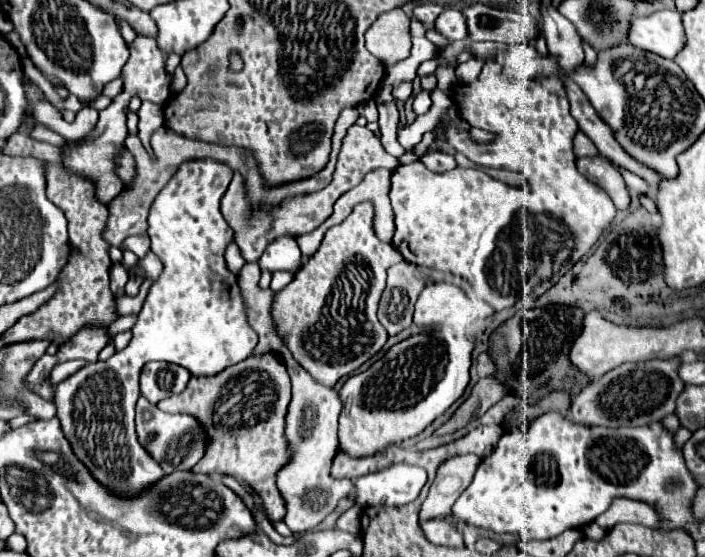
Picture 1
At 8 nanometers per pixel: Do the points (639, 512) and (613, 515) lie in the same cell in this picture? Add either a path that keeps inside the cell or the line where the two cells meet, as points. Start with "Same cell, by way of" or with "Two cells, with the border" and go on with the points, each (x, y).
Same cell, by way of (631, 508)

